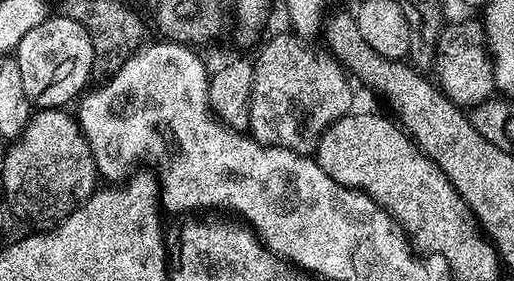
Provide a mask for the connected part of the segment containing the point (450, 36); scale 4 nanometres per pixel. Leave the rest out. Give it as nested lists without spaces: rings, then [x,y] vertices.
[[[465,19],[462,23],[442,26],[437,36],[437,44],[433,53],[432,73],[437,74],[435,83],[442,94],[462,109],[468,109],[479,101],[490,98],[494,94],[493,60],[489,57],[489,49],[485,42],[485,29],[480,22]]]

